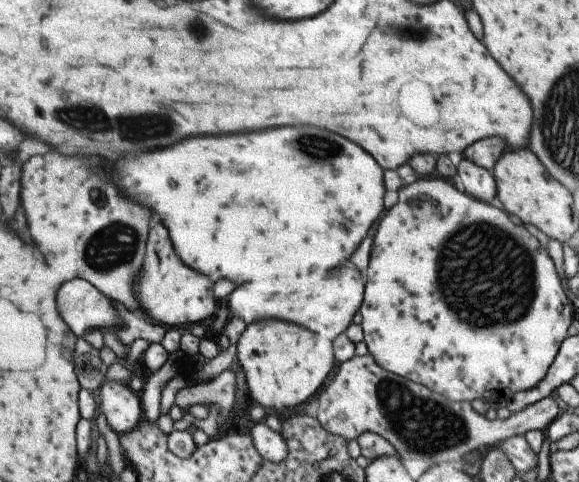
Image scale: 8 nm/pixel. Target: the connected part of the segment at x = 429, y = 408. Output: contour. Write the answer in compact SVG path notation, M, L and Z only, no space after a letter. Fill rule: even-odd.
M368 353L353 355L341 362L331 383L317 395L317 421L321 427L344 440L354 440L360 433L373 432L391 444L401 461L422 457L428 464L445 462L459 463L470 452L496 447L502 439L512 435L524 435L530 429L545 429L560 413L556 399L549 395L524 407L521 411L510 413L506 419L489 420L471 408L469 402L452 402L445 396L428 390L427 387L409 381L397 374L385 371Z

